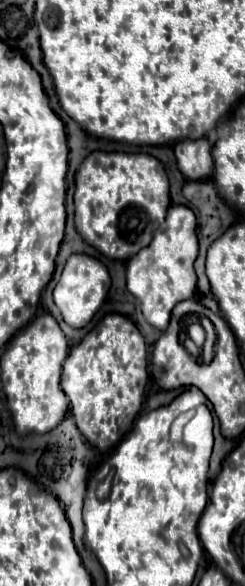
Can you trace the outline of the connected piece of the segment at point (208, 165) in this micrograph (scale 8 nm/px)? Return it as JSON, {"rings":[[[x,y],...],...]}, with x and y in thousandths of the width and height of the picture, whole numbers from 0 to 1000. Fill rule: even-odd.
{"rings":[[[841,235],[743,239],[710,249],[727,290],[767,307],[849,307],[865,300],[865,263]]]}

